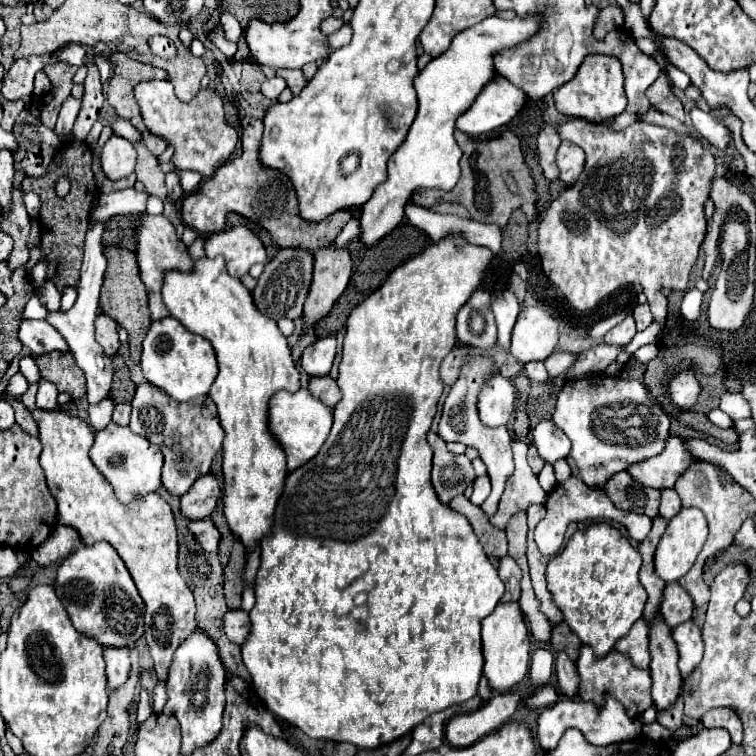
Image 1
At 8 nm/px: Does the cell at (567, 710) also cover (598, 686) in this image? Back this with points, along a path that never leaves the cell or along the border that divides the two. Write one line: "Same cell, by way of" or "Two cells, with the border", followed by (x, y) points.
Two cells, with the border (577, 699), (602, 708), (605, 697), (609, 694), (611, 697), (614, 697), (614, 700), (623, 705), (631, 719), (638, 719)

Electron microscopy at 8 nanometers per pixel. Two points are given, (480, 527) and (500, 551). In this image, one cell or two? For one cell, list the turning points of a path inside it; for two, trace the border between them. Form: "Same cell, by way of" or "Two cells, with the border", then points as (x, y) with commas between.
Same cell, by way of (491, 536)

